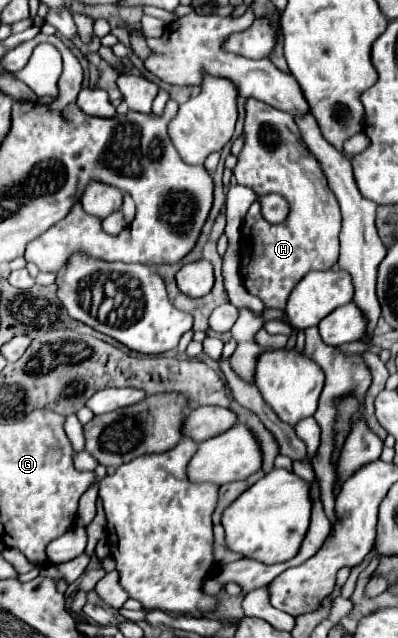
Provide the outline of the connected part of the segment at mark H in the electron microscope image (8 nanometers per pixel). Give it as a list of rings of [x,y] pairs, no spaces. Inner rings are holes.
[[[248,99],[246,101],[246,123],[244,123],[244,133],[246,133],[246,143],[244,149],[238,155],[238,163],[234,167],[234,177],[238,185],[250,187],[258,195],[266,193],[280,193],[288,205],[290,213],[286,221],[282,223],[268,223],[262,217],[260,211],[260,201],[254,201],[252,207],[248,209],[248,215],[244,219],[244,225],[240,229],[240,275],[244,281],[244,287],[262,299],[262,303],[268,309],[282,309],[286,307],[286,297],[294,289],[294,285],[310,271],[329,270],[339,258],[340,250],[340,225],[342,225],[342,215],[338,201],[334,193],[330,191],[326,183],[326,175],[314,159],[314,155],[308,151],[306,143],[302,141],[302,135],[298,131],[298,125],[294,117],[290,117],[284,111],[278,111],[258,99]]]

